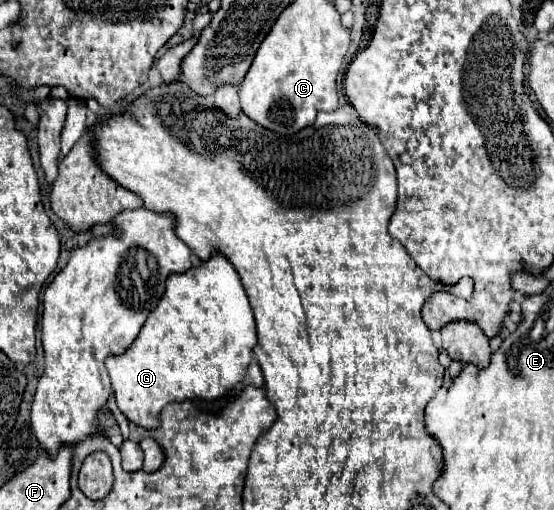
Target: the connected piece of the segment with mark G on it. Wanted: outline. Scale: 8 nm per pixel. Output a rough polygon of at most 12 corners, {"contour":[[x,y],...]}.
{"contour":[[223,255],[171,275],[107,359],[143,429],[243,381],[253,311]]}

